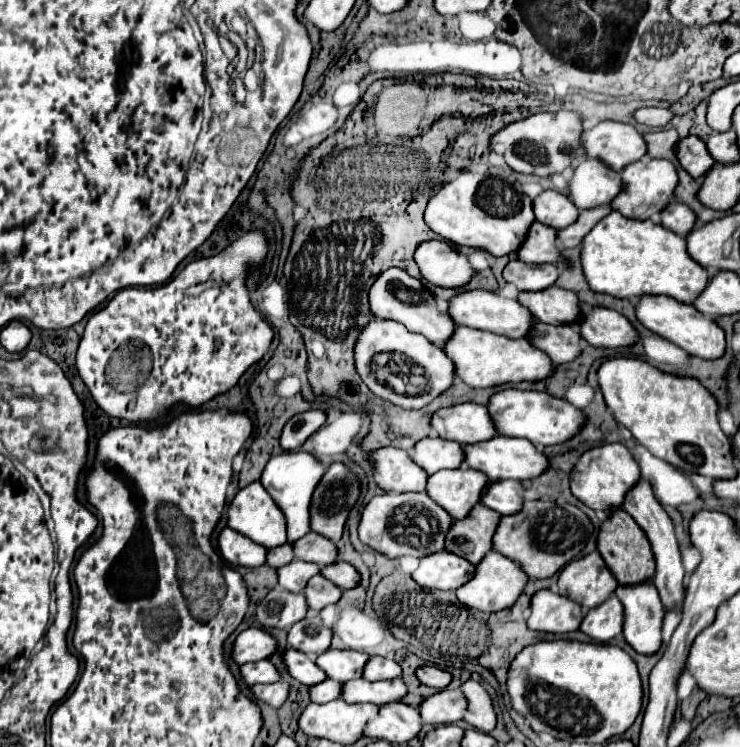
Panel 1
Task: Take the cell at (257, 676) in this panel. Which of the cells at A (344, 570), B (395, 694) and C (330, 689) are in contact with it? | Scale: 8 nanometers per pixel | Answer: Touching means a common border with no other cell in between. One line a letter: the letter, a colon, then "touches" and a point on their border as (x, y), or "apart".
A: apart
B: apart
C: apart

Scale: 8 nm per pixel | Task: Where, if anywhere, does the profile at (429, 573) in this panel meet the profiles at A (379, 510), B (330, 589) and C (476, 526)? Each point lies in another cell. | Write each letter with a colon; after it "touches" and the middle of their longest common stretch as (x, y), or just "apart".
A: touches (432, 553)
B: apart
C: touches (460, 555)

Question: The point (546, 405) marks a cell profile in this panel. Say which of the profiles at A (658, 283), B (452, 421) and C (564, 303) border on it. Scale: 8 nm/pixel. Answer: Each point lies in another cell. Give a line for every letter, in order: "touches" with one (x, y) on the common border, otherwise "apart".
A: apart
B: touches (492, 419)
C: apart

